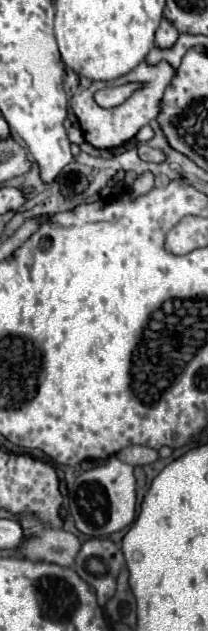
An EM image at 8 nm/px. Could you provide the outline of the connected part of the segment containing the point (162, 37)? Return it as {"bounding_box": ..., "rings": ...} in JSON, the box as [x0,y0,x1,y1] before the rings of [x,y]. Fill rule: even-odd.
{"bounding_box":[156,19,178,49],"rings":[[[162,19],[160,27],[158,27],[158,31],[156,31],[156,45],[158,45],[160,49],[170,49],[170,47],[174,47],[176,41],[178,41],[178,31],[176,31],[176,27],[174,27],[170,21]]]}

